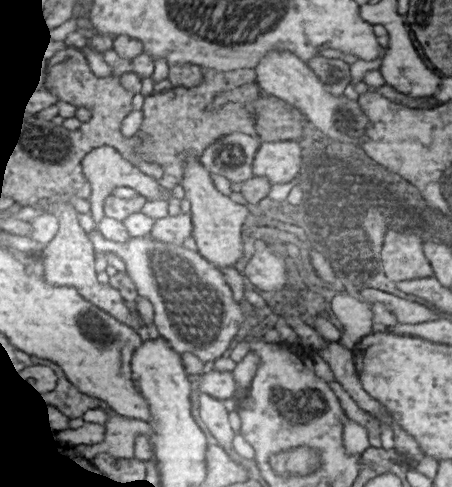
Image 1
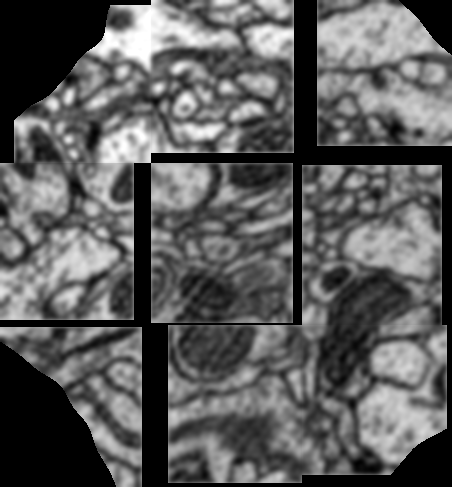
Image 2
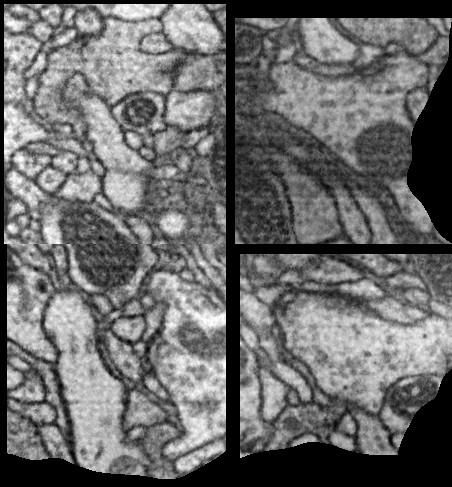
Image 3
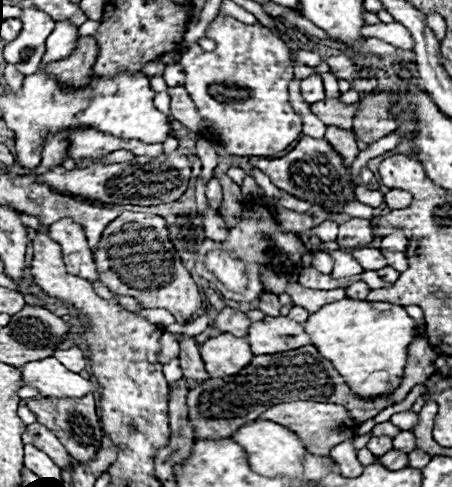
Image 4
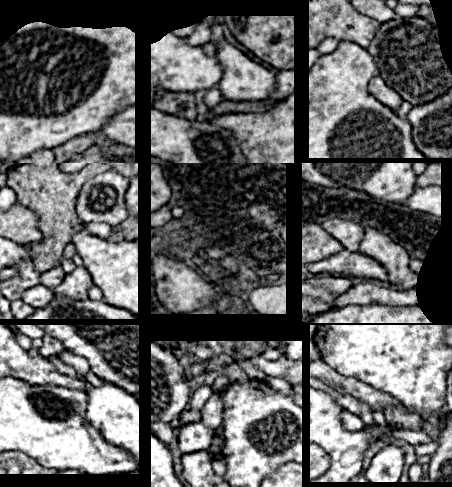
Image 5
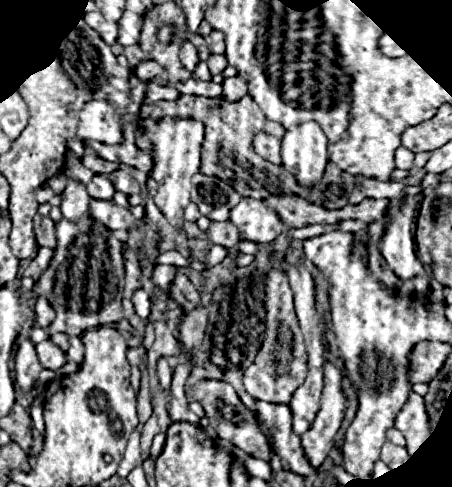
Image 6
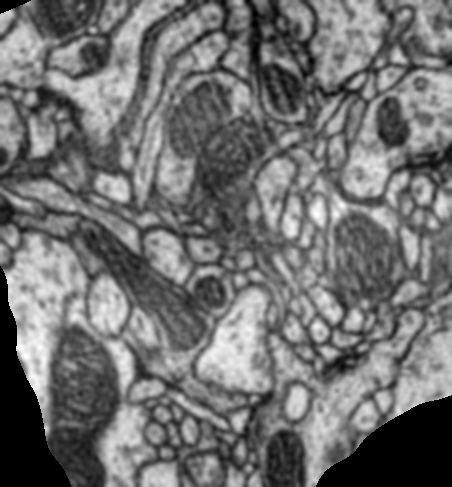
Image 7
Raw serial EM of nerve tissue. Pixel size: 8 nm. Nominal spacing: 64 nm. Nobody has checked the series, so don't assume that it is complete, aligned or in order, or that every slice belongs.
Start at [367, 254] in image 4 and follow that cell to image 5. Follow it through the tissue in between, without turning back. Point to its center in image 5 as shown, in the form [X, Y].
[38, 297]

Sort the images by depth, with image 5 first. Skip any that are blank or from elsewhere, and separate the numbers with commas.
5, 1, 3, 6, 7, 2, 4

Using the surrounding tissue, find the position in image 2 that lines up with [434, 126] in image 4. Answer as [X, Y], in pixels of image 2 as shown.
[323, 33]

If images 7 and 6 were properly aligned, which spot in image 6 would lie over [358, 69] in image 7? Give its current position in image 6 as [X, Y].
[161, 455]

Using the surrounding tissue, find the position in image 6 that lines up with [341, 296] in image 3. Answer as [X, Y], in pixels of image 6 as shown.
[234, 460]

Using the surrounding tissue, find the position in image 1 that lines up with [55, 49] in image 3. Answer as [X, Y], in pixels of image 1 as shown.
[148, 96]

